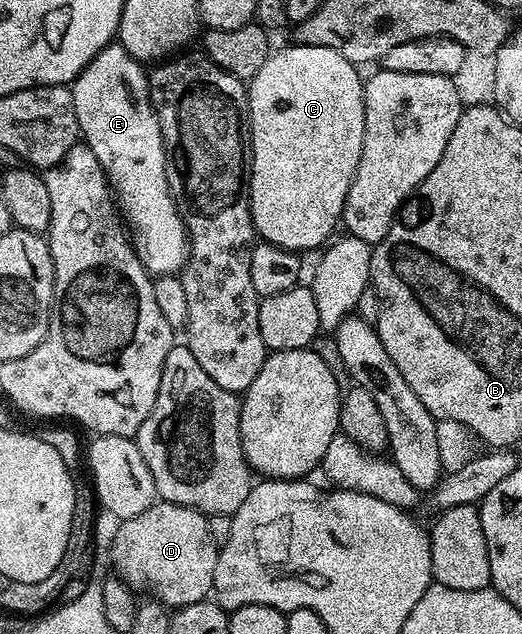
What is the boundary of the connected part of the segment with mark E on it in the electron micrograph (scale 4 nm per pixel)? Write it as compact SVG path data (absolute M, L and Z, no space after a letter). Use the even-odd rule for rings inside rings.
M113 43L94 55L90 64L71 82L70 88L80 137L83 144L88 145L94 155L98 155L98 163L102 163L102 171L108 177L115 204L123 220L127 222L126 229L138 259L149 274L156 277L179 274L188 262L188 229L180 218L176 200L172 198L172 188L168 182L168 153L164 150L158 115L148 94L148 73L145 66L135 61L130 51L126 51L119 43Z

